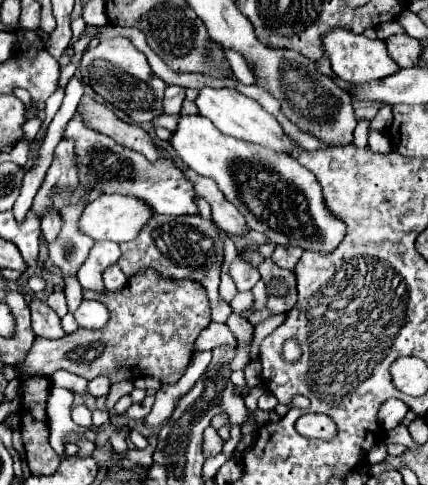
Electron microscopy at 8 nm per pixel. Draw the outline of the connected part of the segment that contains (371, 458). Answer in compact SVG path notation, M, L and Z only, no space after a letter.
M381 442L381 444L377 444L377 446L373 446L373 448L369 450L367 462L369 462L369 464L377 464L377 462L385 460L385 456L387 456L387 450L385 450L385 444Z

